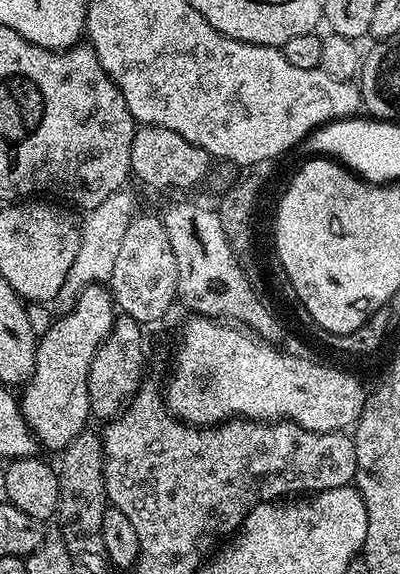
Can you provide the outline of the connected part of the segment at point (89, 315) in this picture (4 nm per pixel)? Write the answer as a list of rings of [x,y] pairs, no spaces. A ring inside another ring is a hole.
[[[98,283],[96,285],[89,285],[83,292],[78,295],[76,301],[74,301],[72,307],[64,310],[60,314],[62,317],[58,316],[54,320],[53,325],[50,330],[47,331],[42,337],[39,338],[37,343],[37,350],[35,351],[35,363],[37,364],[33,368],[33,373],[30,375],[28,381],[24,382],[23,388],[19,393],[19,404],[21,407],[21,414],[23,419],[27,423],[27,427],[33,432],[33,436],[37,438],[38,442],[42,446],[45,445],[49,449],[54,449],[54,451],[60,451],[67,447],[67,443],[71,443],[71,439],[75,439],[75,435],[86,432],[87,426],[85,425],[88,421],[91,421],[91,414],[89,411],[89,400],[87,399],[87,375],[91,371],[91,359],[95,359],[95,351],[99,346],[101,346],[107,339],[107,335],[111,331],[115,320],[115,306],[113,304],[113,295],[109,292],[108,288],[104,284]]]

